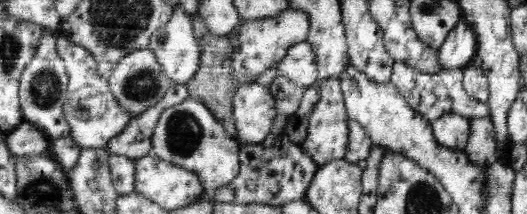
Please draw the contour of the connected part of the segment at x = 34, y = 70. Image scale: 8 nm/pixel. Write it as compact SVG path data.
M48 29L38 50L29 65L24 69L20 79L19 96L21 103L21 113L24 120L38 127L49 139L60 139L60 137L71 137L70 130L65 115L63 105L67 91L69 78L65 69L65 62L57 52L58 31Z

